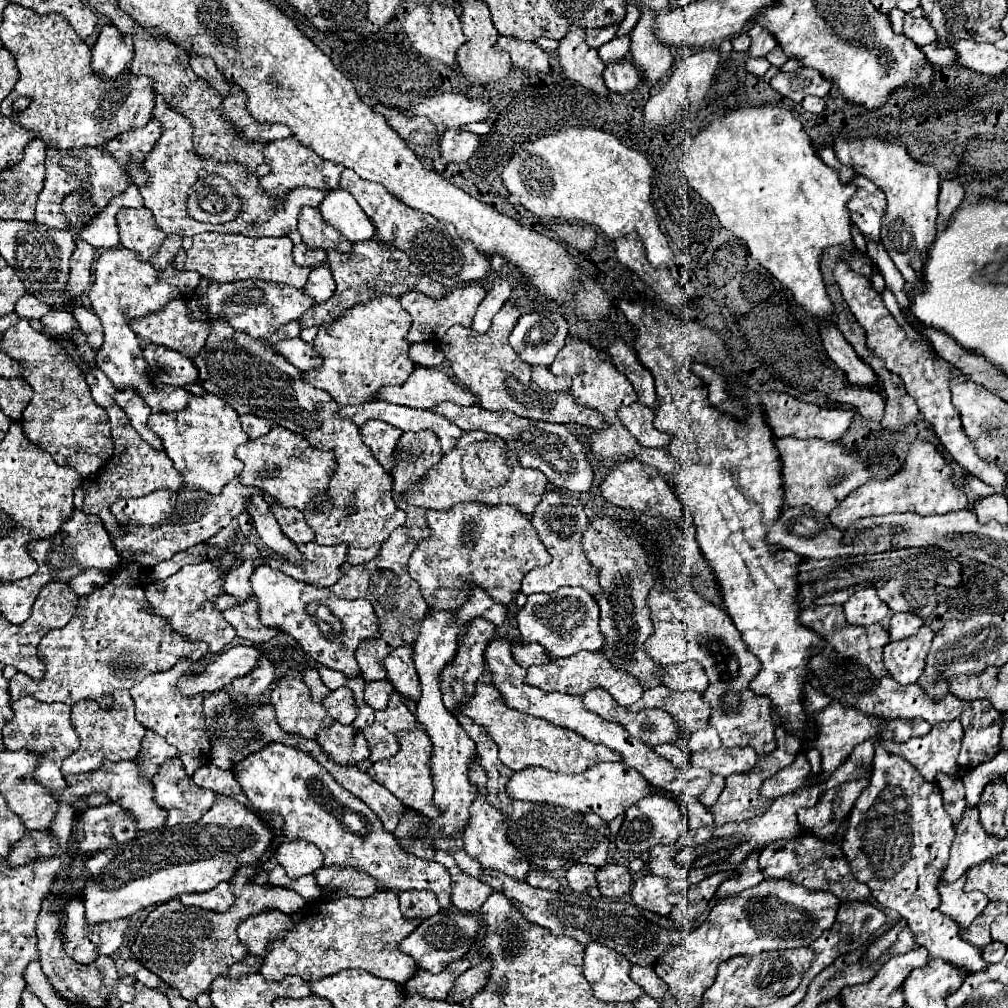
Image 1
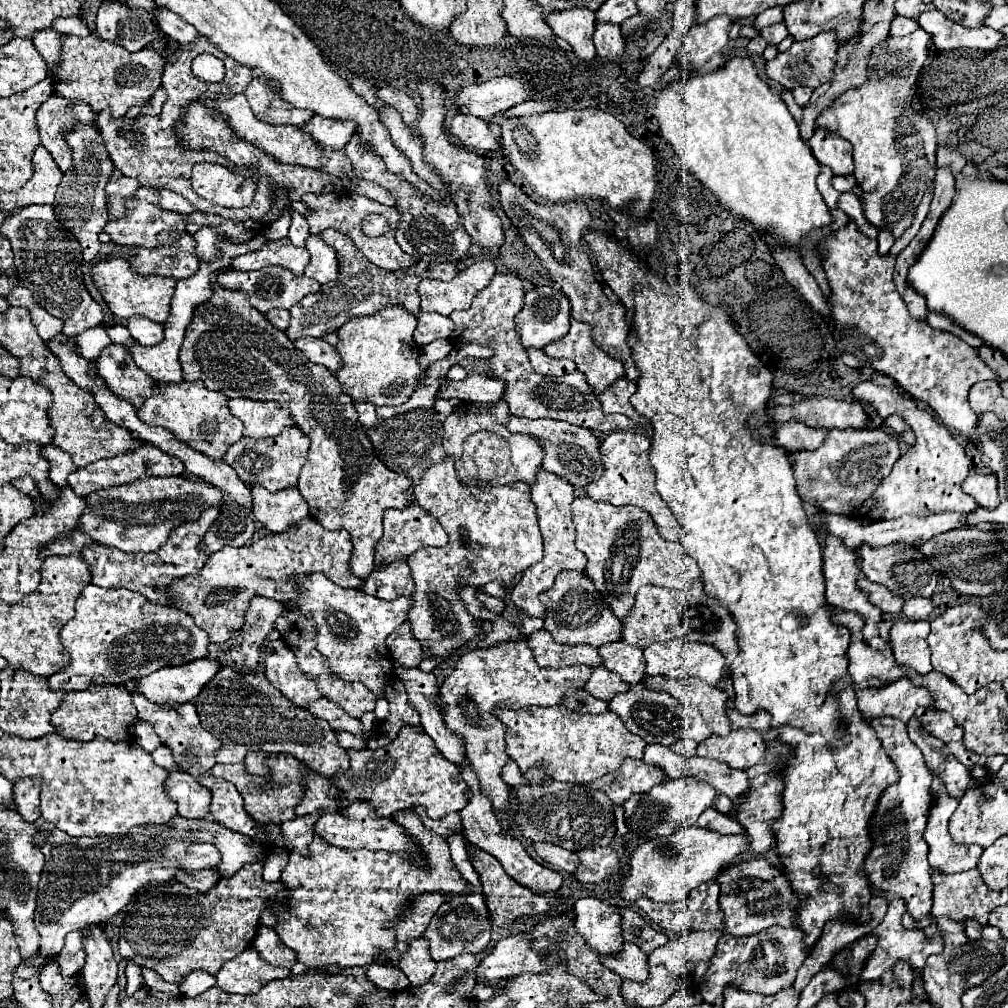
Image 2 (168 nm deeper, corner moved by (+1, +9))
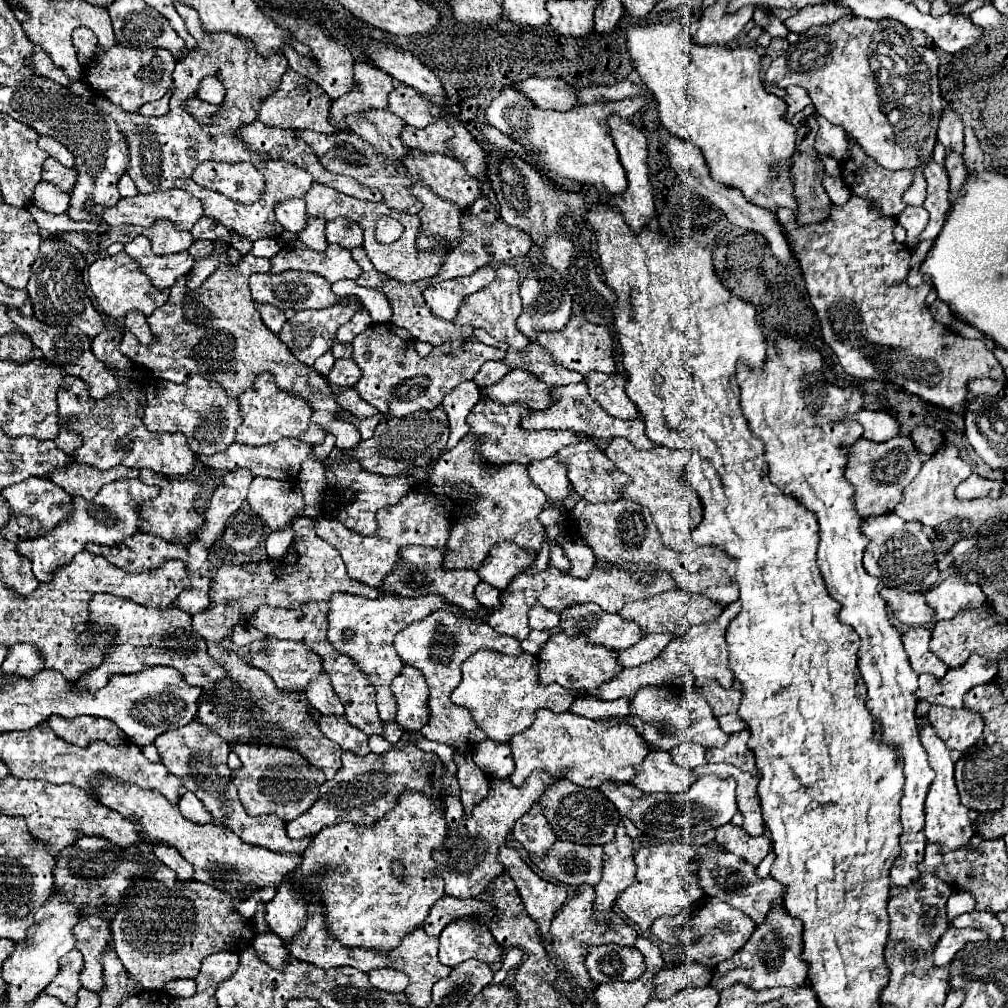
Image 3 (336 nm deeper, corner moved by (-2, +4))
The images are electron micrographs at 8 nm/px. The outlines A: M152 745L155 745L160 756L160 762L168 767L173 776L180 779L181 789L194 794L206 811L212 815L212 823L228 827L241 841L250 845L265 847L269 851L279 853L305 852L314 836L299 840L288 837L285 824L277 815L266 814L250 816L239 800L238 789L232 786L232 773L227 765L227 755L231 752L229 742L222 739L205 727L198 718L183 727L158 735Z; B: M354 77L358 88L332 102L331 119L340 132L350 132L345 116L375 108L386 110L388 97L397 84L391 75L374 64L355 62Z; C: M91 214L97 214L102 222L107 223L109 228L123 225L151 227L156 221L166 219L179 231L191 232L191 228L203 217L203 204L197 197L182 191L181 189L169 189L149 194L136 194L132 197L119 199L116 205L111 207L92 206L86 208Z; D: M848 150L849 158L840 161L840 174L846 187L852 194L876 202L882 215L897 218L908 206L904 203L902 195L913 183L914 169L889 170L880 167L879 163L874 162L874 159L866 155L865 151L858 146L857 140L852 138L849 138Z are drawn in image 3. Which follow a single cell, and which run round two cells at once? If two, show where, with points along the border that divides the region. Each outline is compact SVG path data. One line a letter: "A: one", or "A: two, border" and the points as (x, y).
A: one
B: one
C: one
D: one

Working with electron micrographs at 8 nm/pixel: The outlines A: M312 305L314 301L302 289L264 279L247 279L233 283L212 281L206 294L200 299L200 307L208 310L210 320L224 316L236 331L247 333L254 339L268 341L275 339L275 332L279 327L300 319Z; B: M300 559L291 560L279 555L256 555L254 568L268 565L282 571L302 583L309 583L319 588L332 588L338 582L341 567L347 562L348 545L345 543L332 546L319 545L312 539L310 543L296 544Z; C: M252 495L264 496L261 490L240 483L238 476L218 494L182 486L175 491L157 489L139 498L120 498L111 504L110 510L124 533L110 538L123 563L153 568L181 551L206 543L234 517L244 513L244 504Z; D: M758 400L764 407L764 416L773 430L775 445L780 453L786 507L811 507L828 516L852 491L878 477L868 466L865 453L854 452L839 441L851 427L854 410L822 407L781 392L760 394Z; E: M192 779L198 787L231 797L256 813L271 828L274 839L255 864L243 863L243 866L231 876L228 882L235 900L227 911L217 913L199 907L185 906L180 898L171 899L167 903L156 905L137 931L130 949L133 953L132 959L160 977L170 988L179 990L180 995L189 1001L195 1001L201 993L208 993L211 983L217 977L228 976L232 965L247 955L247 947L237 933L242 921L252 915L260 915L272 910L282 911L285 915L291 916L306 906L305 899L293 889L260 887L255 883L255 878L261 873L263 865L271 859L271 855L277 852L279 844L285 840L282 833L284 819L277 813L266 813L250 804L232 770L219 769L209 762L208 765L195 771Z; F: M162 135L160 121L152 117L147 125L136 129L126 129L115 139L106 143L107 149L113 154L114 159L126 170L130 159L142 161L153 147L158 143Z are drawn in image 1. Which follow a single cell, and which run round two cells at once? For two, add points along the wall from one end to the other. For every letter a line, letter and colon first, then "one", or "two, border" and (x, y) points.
A: one
B: one
C: one
D: two, border (774, 438), (793, 436), (800, 439), (818, 437), (827, 440), (838, 440)
E: one
F: one

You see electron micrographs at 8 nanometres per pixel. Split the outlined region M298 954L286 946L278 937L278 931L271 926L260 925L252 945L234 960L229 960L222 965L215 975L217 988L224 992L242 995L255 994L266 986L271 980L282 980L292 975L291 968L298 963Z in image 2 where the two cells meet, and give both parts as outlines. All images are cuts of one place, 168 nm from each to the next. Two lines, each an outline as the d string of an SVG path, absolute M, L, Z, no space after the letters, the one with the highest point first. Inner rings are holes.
M260 925L251 946L266 964L272 966L291 969L299 961L297 952L286 946L271 926Z
M250 945L237 958L222 965L215 975L215 985L224 992L250 995L271 980L282 980L290 975L291 969L266 964Z

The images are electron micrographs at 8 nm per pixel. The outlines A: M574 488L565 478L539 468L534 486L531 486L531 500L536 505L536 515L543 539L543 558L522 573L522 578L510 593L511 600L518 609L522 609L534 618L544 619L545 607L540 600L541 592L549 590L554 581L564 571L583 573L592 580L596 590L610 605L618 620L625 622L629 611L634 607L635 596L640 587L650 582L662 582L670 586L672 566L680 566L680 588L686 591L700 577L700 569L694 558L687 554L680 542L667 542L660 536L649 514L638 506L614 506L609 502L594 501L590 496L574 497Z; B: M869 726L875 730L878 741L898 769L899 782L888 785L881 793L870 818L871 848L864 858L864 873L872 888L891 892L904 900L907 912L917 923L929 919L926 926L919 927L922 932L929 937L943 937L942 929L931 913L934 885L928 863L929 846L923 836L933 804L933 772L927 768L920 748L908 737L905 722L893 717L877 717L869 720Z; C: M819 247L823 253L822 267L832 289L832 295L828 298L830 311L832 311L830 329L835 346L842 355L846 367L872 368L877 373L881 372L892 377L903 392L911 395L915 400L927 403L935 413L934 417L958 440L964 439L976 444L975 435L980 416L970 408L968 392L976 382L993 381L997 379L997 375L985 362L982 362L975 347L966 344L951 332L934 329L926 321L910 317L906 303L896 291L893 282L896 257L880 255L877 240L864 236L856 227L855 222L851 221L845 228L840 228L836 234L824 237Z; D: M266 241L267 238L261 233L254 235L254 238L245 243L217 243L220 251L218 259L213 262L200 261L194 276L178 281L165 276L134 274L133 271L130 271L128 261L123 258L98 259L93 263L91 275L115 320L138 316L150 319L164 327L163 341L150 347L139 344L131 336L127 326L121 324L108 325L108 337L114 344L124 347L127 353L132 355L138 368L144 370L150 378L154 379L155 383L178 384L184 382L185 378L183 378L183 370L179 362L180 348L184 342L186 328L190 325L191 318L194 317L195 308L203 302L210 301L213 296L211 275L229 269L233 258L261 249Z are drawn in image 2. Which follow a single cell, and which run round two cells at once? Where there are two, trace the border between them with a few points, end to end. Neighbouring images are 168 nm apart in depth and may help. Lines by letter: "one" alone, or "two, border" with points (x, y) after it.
A: two, border (574, 497), (570, 505), (575, 529), (574, 545), (587, 559), (583, 573)
B: one
C: one
D: two, border (177, 281), (170, 300), (169, 316), (163, 325)

